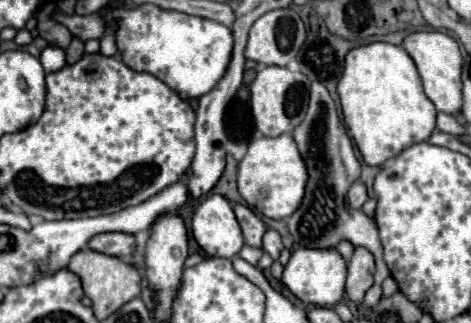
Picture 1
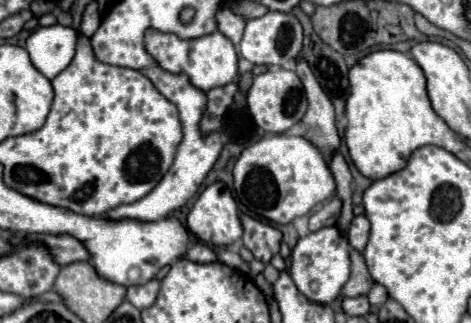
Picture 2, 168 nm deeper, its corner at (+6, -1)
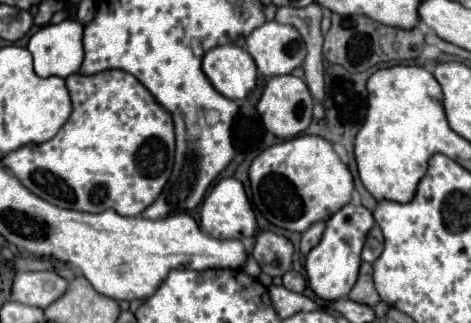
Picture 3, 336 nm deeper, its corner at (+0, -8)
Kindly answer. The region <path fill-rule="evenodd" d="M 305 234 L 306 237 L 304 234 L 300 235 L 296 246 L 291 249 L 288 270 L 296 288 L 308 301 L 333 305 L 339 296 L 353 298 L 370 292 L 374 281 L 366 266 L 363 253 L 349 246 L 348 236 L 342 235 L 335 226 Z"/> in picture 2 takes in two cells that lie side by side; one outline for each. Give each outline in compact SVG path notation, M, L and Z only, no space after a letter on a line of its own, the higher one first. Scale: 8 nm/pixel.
M335 226L305 234L306 237L304 234L300 235L296 246L291 249L292 253L288 259L290 278L308 301L333 305L334 301L341 296L341 289L350 277L349 238L342 235Z
M351 248L349 256L351 272L348 281L341 289L341 296L343 298L353 298L367 295L372 285L374 285L374 281L366 266L363 253L359 253L354 248Z

